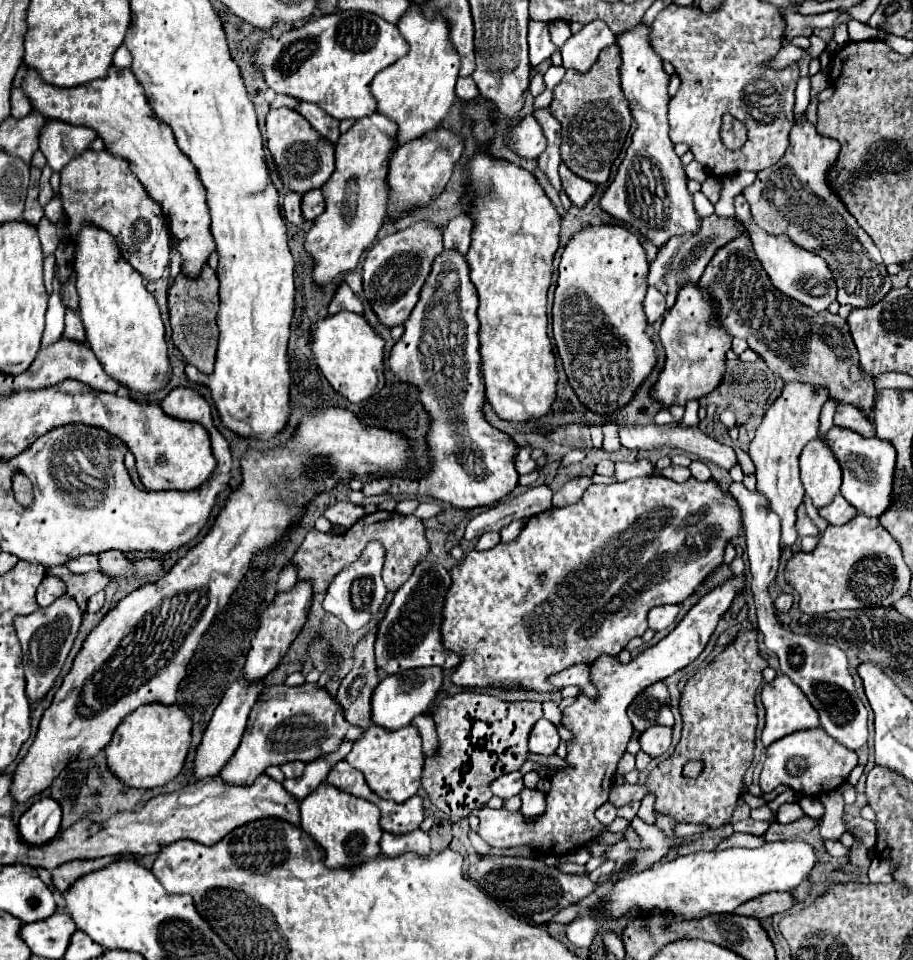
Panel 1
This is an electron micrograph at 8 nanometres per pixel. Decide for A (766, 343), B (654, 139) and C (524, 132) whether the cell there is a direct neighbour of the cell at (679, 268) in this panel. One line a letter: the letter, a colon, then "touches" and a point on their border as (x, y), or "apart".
A: touches (716, 252)
B: touches (683, 233)
C: apart

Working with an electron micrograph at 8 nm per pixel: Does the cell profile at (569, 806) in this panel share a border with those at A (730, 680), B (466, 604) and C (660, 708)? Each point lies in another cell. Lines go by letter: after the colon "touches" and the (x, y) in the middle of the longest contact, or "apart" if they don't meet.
A: touches (609, 792)
B: touches (601, 655)
C: touches (634, 698)

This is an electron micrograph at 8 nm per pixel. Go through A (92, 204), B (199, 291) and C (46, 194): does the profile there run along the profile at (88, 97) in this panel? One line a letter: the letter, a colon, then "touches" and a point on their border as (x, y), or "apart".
A: touches (146, 191)
B: touches (193, 276)
C: apart

